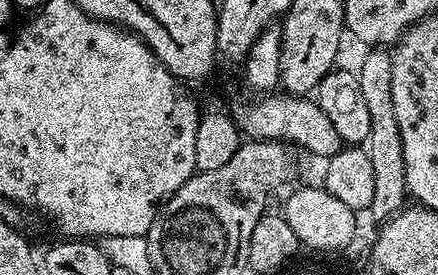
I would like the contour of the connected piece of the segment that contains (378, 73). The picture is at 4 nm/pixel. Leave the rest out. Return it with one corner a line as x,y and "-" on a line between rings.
371,48
366,51
363,63
357,67
361,93
369,107
371,135
367,137
365,149
373,166
373,202
369,209
378,220
386,220
404,209
408,201
407,181
405,180
405,160
401,148
401,132
397,128
397,116
393,113
393,92
391,91
391,56
386,49

